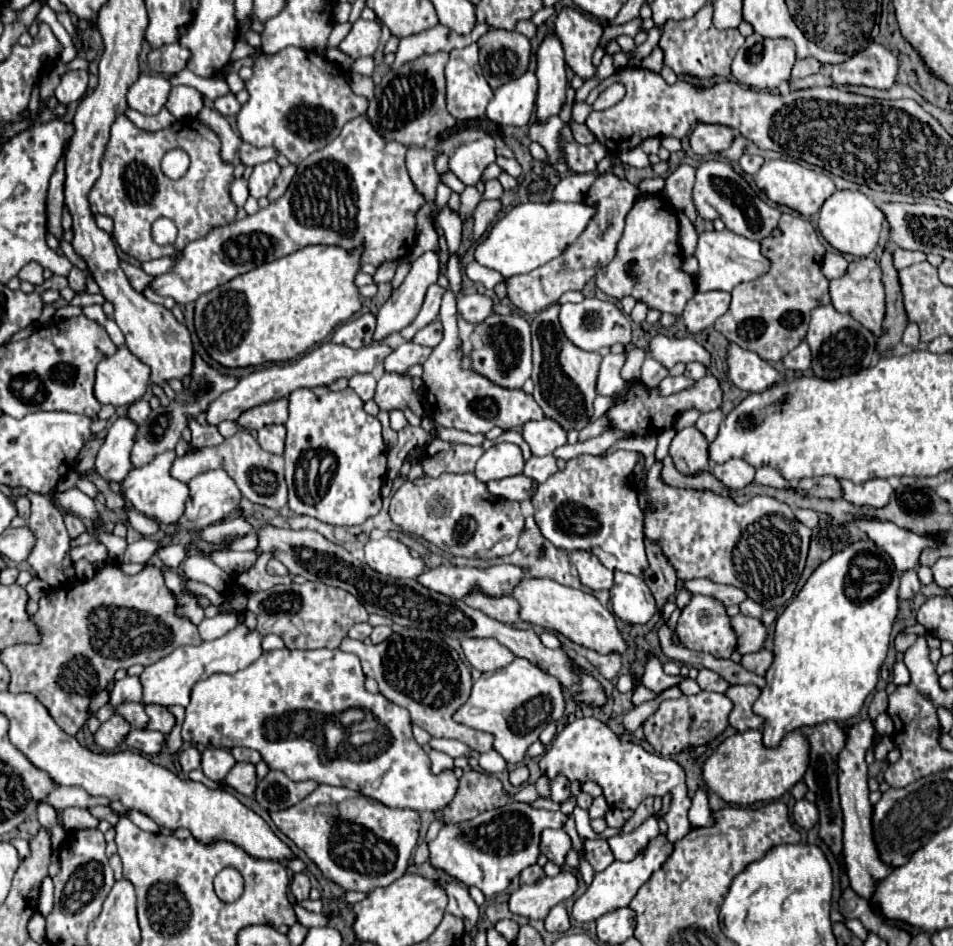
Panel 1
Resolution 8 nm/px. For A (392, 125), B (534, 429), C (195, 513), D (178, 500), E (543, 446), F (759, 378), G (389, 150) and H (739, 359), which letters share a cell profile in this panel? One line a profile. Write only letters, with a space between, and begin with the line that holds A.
A
B E
C
D
F H
G

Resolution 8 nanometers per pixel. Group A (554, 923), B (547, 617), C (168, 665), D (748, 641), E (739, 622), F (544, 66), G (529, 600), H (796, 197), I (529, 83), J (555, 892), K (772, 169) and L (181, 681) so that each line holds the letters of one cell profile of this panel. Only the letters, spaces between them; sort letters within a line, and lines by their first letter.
A
B G
C L
D E
F
H K
I
J

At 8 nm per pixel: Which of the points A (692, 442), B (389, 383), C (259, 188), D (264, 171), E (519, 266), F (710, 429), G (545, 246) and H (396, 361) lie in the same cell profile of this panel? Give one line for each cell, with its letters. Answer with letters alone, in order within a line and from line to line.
A
B
C D
E G
F
H

